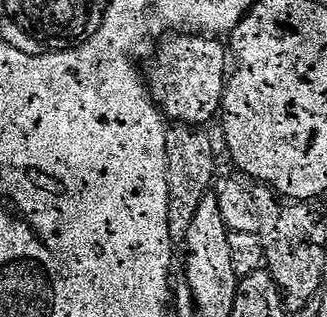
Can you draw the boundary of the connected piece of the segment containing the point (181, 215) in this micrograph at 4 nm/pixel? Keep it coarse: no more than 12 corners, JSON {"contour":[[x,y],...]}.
{"contour":[[167,129],[169,237],[187,228],[218,173],[204,129]]}

